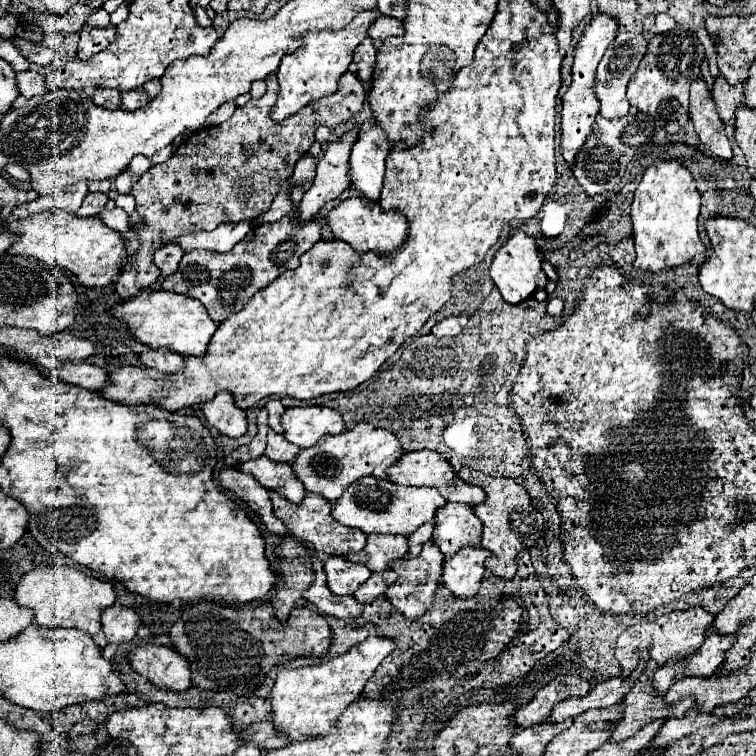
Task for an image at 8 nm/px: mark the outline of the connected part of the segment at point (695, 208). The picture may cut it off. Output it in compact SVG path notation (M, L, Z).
M675 160L659 162L643 172L643 180L635 190L631 204L631 222L635 226L637 270L657 272L689 262L695 254L705 254L699 238L699 206L701 198L691 172Z

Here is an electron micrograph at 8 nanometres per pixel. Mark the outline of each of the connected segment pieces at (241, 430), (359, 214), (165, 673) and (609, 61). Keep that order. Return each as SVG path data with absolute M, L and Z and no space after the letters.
M219 392L213 400L203 404L203 416L221 434L239 438L247 432L247 418L245 418L245 412L233 404L235 402L231 394Z
M353 194L347 200L339 202L333 210L327 212L327 226L333 232L337 240L347 242L355 252L365 254L365 252L377 252L377 254L387 254L403 240L407 238L407 220L399 212L383 212L377 202L367 200L361 194Z
M139 644L129 652L129 664L131 668L145 676L153 686L157 688L167 688L171 692L185 692L187 688L191 688L191 670L187 666L187 660L181 658L179 652L167 648L167 646L159 646L159 644Z
M619 32L617 38L609 44L603 60L597 66L595 72L595 98L599 100L599 114L605 118L621 118L629 112L629 100L625 96L627 82L633 74L633 70L639 66L641 58L647 52L647 40L641 34L629 34L629 32Z

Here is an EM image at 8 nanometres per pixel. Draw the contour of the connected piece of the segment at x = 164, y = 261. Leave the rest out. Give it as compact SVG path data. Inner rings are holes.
M177 244L161 246L161 248L155 252L155 264L157 264L157 268L161 270L163 276L169 276L169 274L177 272L183 254L185 254L185 252L183 252Z

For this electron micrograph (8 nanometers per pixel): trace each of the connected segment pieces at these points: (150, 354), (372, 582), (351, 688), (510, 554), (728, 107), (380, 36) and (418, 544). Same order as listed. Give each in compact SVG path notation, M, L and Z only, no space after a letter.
M143 348L143 352L139 354L139 360L147 366L147 368L153 368L153 370L161 370L161 372L181 372L185 368L185 362L183 362L183 356L173 352L173 350L167 350L167 348Z
M393 570L371 574L371 578L367 578L367 582L363 582L363 586L359 586L359 590L355 590L353 596L357 602L367 604L379 596L385 596L385 590L395 582L397 582L397 574Z
M369 636L365 642L353 646L345 654L317 666L305 666L297 670L279 670L271 702L273 702L273 724L279 734L291 740L309 740L317 736L327 736L341 712L361 696L367 680L373 676L377 666L385 656L395 650L395 642L385 636Z
M461 468L457 476L469 484L479 484L487 494L485 502L473 506L475 516L479 516L483 522L481 546L491 552L491 556L485 560L485 568L491 570L495 576L513 578L517 570L515 556L521 550L531 548L543 536L543 514L531 504L529 492L523 486L519 486L513 478L505 478L505 476L493 478L473 468Z
M723 76L715 78L711 94L713 94L713 100L717 104L717 112L725 124L735 122L735 110L743 102L743 90L745 90L743 84L731 86L731 84L727 84L727 80Z
M379 16L371 26L369 26L369 36L377 38L377 40L385 40L389 36L403 36L405 34L405 26L403 20L397 18L387 18L387 16Z
M427 522L427 524L423 524L421 528L417 528L417 530L407 538L407 540L409 540L409 556L419 556L423 544L431 540L433 528L435 528L435 522Z

